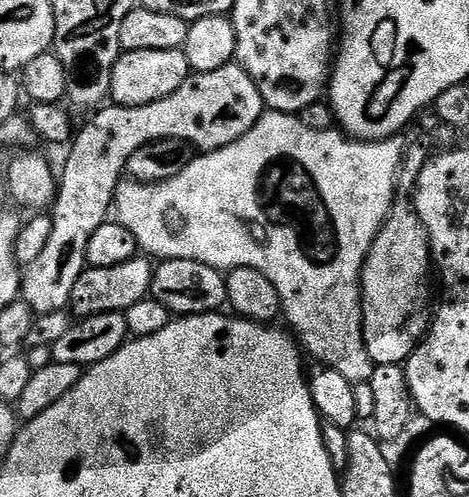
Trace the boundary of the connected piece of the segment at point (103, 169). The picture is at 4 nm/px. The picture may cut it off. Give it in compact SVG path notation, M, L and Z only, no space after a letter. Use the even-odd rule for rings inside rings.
M235 61L225 64L221 69L188 75L181 89L177 89L177 93L169 93L169 97L161 101L153 101L140 107L107 105L96 110L88 118L92 119L80 131L78 128L77 134L69 144L71 152L63 163L63 175L61 171L57 179L59 194L55 197L51 215L53 233L49 233L49 241L37 257L37 261L22 268L22 302L27 303L36 316L68 310L73 297L73 285L77 285L77 277L81 277L81 273L88 268L89 237L93 237L93 233L97 233L97 229L101 229L101 225L108 222L113 211L115 190L124 178L129 157L133 157L133 153L137 153L141 145L149 145L162 139L180 139L200 152L216 151L249 133L249 129L253 129L253 125L263 115L264 110L265 104L257 85L249 77L247 70Z

